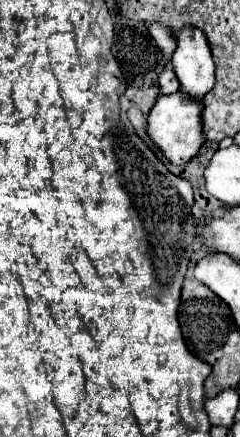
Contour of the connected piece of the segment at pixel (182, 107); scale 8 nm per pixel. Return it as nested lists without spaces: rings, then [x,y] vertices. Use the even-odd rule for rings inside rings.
[[[173,93],[173,95],[161,95],[157,99],[157,103],[153,105],[151,113],[149,113],[149,137],[155,141],[155,145],[165,153],[165,157],[175,163],[175,165],[183,165],[187,163],[191,157],[195,157],[201,149],[201,145],[205,143],[205,135],[203,135],[203,103],[193,99],[191,95],[185,93]]]

